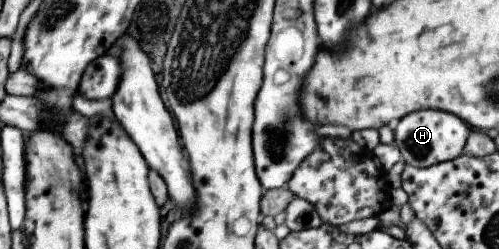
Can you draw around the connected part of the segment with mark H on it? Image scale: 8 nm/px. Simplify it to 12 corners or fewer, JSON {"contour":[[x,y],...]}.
{"contour":[[416,110],[392,123],[404,164],[462,154],[470,127],[454,114]]}

